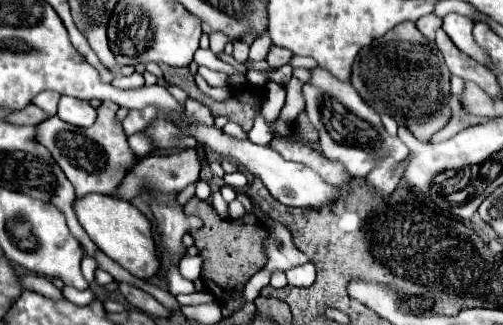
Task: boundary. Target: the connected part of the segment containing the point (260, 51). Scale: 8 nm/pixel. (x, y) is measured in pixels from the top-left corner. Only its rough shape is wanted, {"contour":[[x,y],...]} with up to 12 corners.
{"contour":[[269,31],[253,41],[249,59],[265,59],[273,41]]}

